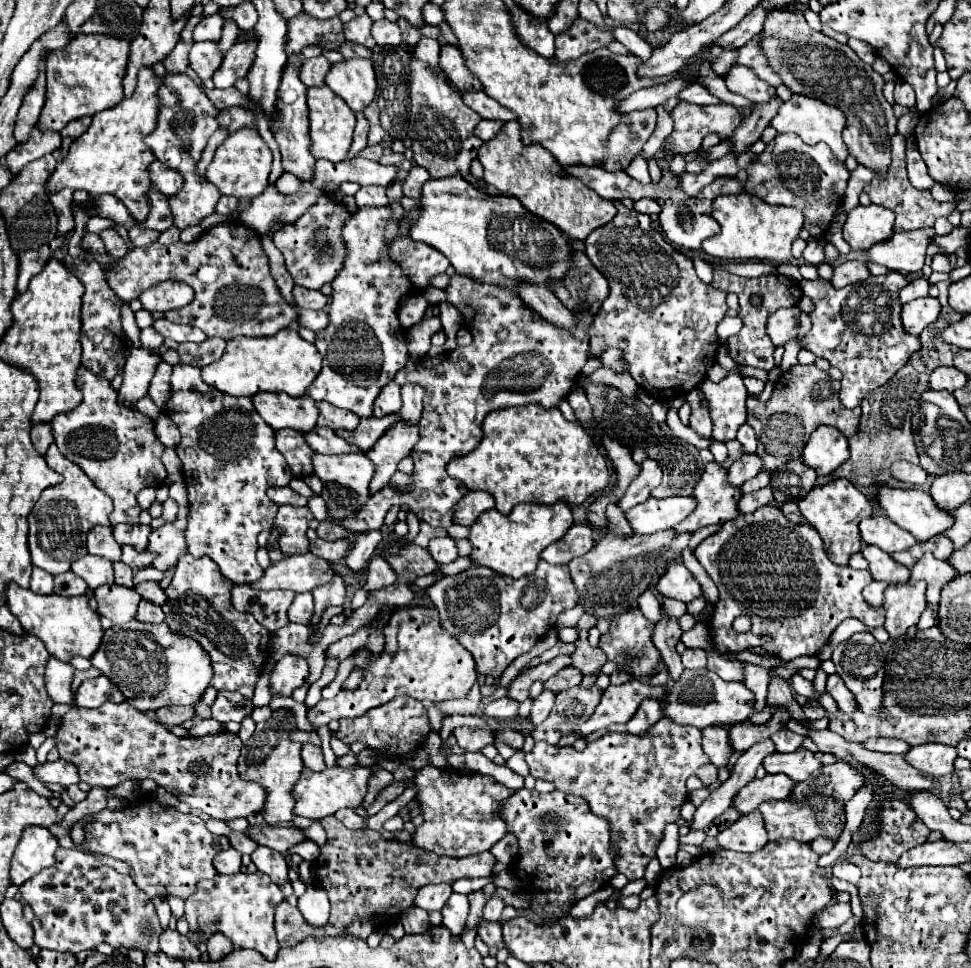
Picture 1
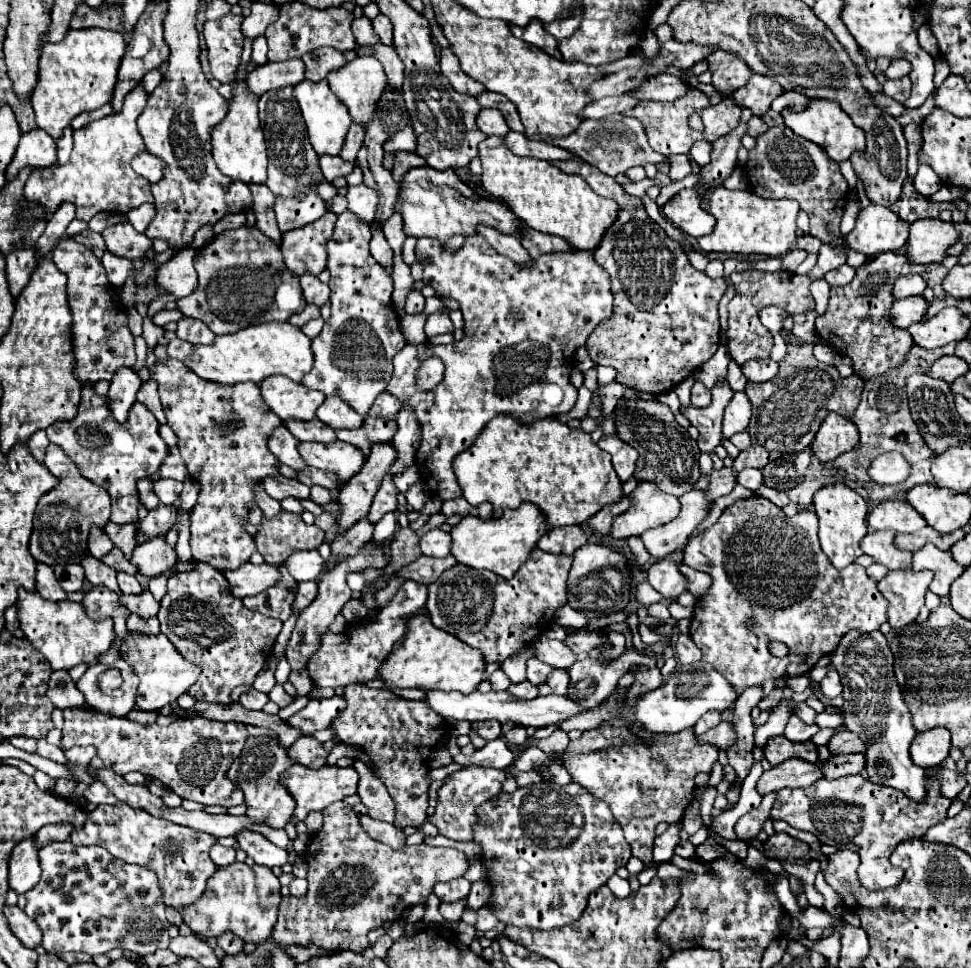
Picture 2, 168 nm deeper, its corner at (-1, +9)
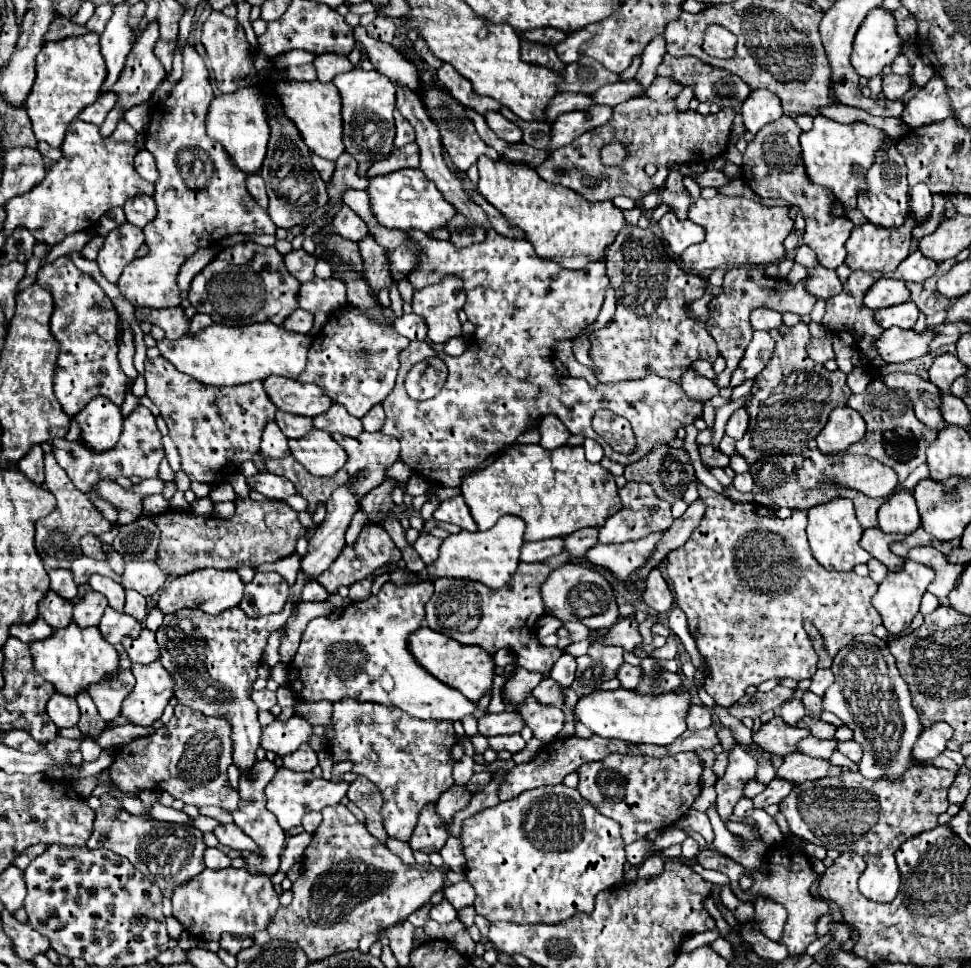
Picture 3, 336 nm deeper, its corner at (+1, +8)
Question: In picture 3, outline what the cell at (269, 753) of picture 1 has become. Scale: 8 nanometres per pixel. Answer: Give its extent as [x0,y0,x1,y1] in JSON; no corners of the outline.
[232,760,284,876]

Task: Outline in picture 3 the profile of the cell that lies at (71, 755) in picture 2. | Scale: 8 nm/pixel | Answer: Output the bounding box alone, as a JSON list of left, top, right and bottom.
[80,738,102,762]

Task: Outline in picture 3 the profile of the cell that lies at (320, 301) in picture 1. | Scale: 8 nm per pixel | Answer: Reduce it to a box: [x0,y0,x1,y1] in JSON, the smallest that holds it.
[298,278,346,314]

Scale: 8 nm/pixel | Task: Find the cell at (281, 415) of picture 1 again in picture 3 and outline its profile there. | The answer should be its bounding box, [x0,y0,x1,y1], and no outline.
[264,376,332,418]

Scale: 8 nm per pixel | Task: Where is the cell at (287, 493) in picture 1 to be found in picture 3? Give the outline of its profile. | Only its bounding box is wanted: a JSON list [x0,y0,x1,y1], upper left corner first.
[246,472,296,500]

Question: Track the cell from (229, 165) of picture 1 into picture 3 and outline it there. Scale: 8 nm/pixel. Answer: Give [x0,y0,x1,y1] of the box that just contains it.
[206,88,270,174]

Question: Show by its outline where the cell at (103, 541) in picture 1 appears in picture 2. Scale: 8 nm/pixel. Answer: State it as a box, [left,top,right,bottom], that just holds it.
[88,525,114,557]

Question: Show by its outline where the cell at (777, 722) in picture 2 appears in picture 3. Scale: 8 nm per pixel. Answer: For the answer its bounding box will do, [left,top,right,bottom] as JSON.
[780,700,806,726]

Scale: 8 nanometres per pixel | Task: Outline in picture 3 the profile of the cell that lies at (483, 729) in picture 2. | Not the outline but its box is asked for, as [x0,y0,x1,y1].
[478,710,526,736]

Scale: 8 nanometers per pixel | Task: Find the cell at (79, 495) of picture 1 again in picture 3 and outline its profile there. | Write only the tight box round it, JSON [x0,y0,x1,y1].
[36,454,112,568]

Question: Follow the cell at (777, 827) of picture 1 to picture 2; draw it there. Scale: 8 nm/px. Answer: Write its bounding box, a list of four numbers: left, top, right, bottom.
[770,775,952,891]

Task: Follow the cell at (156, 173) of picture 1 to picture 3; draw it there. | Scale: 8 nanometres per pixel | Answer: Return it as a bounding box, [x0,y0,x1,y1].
[136,150,158,182]

